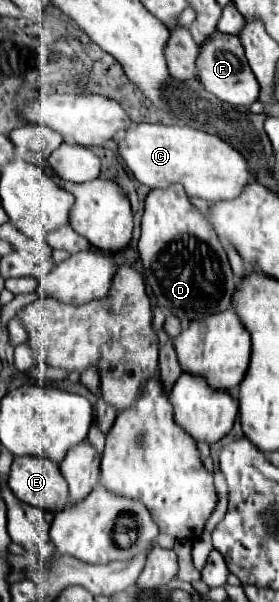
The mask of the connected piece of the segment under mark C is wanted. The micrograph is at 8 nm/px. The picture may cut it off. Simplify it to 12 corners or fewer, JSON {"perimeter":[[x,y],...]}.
{"perimeter":[[138,123],[118,139],[150,189],[236,199],[244,155],[188,125]]}

